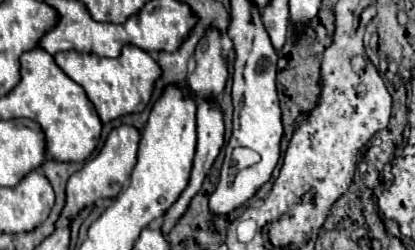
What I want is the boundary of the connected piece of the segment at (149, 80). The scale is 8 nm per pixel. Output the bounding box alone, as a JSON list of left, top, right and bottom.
[54,45,160,123]

